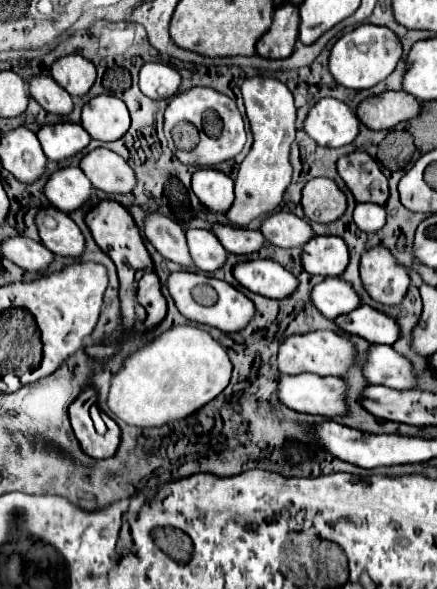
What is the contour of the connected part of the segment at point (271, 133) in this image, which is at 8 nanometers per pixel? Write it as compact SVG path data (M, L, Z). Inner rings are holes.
M251 77L241 85L241 95L247 109L247 119L253 131L253 147L239 167L235 179L235 201L227 211L227 217L237 227L247 227L255 217L273 211L291 183L293 167L289 163L289 147L295 139L295 105L293 95L285 83L273 77Z

